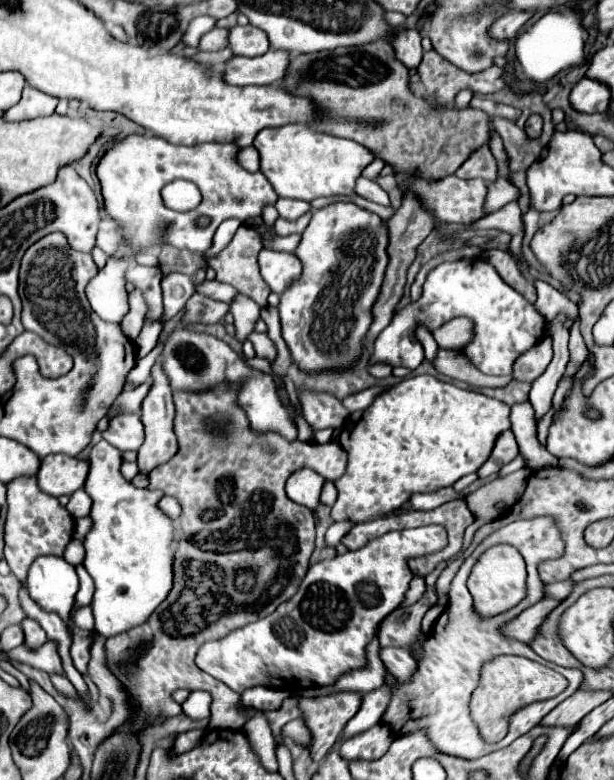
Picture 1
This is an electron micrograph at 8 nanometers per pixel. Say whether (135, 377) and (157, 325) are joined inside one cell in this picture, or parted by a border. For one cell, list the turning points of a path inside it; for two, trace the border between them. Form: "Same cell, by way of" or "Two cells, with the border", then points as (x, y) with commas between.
Two cells, with the border (137, 360), (146, 357), (157, 344), (161, 343)

